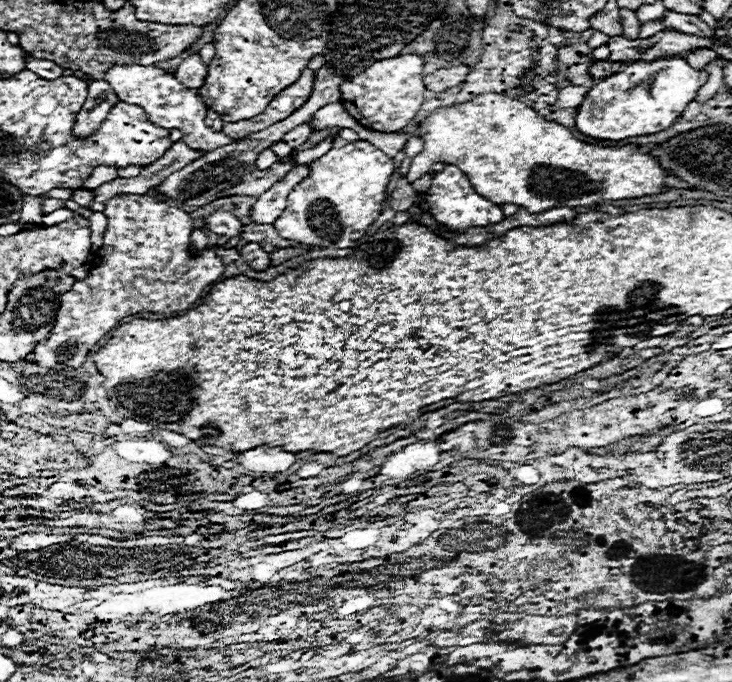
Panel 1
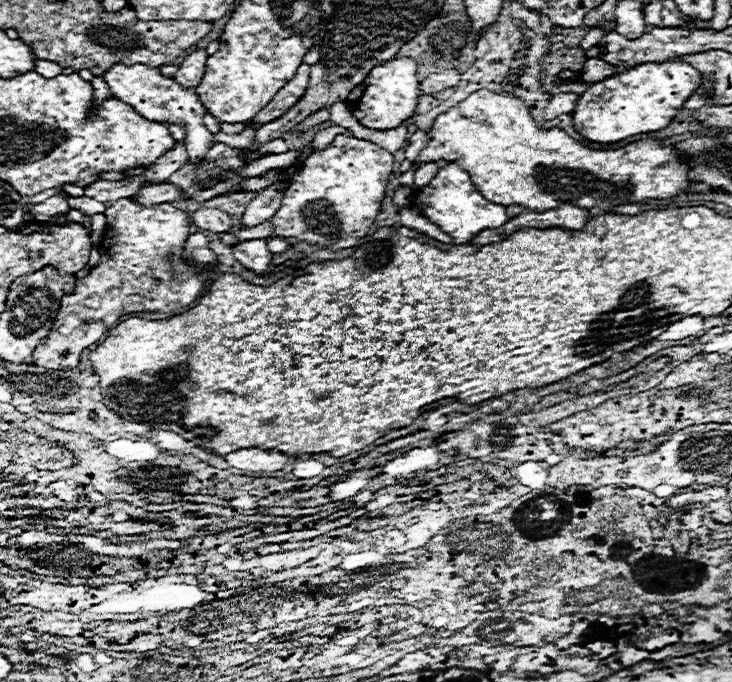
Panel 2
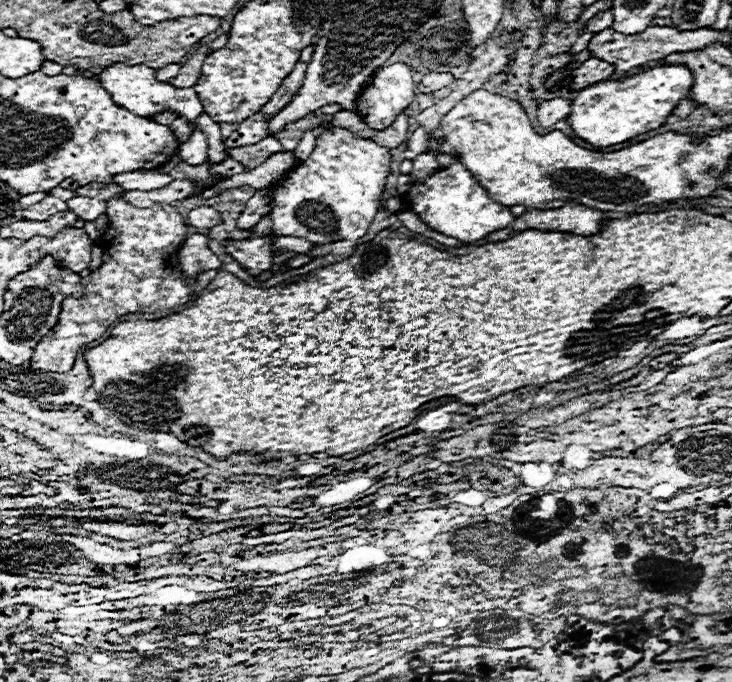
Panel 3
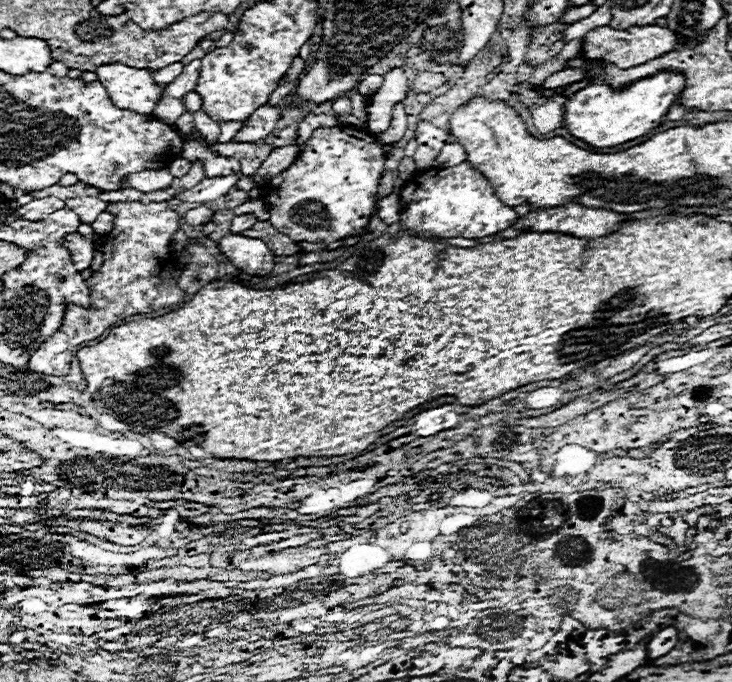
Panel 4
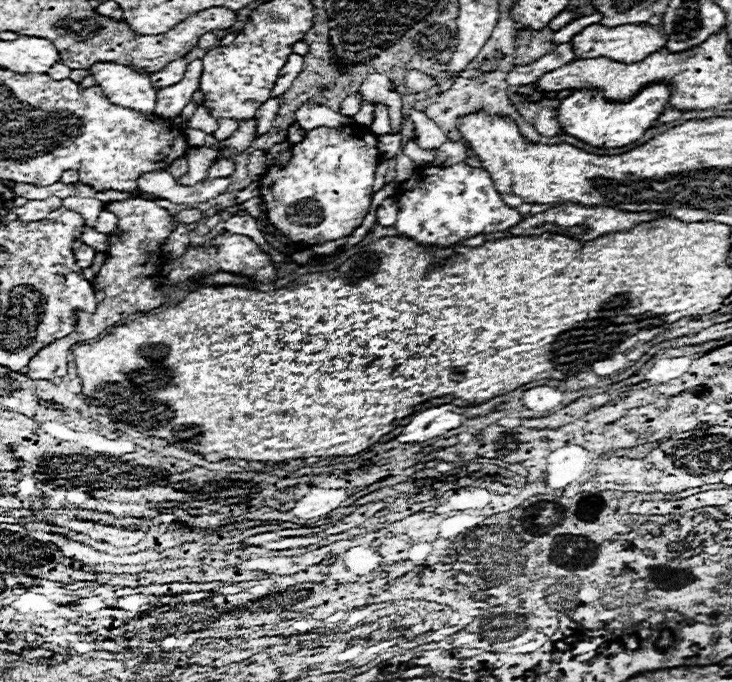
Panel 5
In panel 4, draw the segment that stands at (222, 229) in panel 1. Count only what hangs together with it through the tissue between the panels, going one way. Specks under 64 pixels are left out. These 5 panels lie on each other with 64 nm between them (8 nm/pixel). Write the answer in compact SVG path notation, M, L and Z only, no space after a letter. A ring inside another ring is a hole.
M198 206L198 208L194 208L194 210L188 210L182 220L184 220L186 224L190 224L190 226L200 226L200 224L206 224L206 222L212 220L212 210L208 210L208 208L204 208L204 206Z

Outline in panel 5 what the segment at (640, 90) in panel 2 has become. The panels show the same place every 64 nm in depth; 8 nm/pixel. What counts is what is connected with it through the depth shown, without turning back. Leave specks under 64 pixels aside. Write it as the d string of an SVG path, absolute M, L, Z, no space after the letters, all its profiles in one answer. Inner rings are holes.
M650 84L640 94L636 94L630 102L608 102L600 92L594 90L578 90L568 98L560 100L556 108L556 120L562 132L594 146L594 148L620 148L636 142L662 114L668 106L670 90L666 84Z

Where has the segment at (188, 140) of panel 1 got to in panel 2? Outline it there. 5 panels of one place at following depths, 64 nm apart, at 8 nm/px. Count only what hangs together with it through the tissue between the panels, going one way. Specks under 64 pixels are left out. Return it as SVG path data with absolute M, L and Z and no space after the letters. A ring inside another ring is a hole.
M116 64L110 70L104 72L104 82L110 86L110 94L112 98L132 106L138 114L142 114L148 120L154 122L162 122L162 124L172 124L178 122L182 126L186 126L186 138L184 138L184 146L188 150L188 162L200 162L206 156L206 150L214 144L214 142L224 142L228 146L242 146L248 148L254 138L256 138L256 128L246 126L240 134L228 136L228 134L210 134L206 130L206 126L202 124L202 116L206 114L206 108L202 106L198 94L194 88L184 88L178 86L172 78L164 78L160 76L160 72L152 66L146 64L134 64L134 66L124 66L124 64Z

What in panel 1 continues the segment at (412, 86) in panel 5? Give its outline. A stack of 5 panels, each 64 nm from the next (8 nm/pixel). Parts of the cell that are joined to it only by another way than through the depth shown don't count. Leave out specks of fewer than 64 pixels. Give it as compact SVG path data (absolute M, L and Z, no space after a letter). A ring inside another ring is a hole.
M454 66L454 68L442 68L434 74L428 74L424 76L424 86L426 90L432 90L432 92L444 92L452 86L458 86L460 82L464 82L468 74L468 68L466 66Z

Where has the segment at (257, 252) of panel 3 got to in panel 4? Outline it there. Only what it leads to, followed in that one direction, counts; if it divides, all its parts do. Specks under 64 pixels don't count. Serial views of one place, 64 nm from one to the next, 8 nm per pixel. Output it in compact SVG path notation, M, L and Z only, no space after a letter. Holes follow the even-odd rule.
M228 234L218 240L218 250L242 272L250 276L268 276L274 268L274 254L258 238Z

